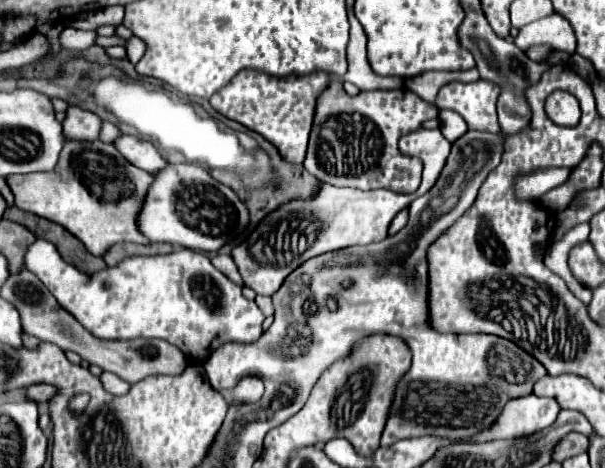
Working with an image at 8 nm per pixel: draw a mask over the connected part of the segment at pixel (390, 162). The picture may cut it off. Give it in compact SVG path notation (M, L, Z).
M333 79L317 99L309 149L303 165L317 179L337 187L413 193L421 181L421 161L415 157L403 157L397 141L401 135L419 129L423 121L435 117L437 107L405 87L389 91L361 91L351 97L345 93L343 81Z

